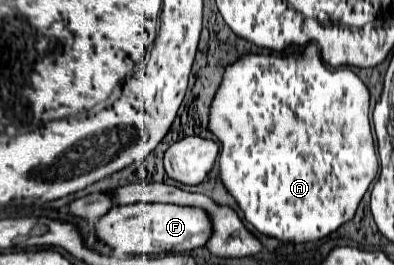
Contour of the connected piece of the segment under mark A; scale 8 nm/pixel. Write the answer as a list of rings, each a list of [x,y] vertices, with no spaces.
[[[309,45],[303,51],[303,57],[277,57],[277,55],[245,55],[237,63],[229,65],[225,69],[223,83],[213,99],[211,115],[209,115],[209,129],[221,143],[219,153],[219,165],[221,165],[221,181],[229,189],[229,193],[237,199],[239,207],[245,213],[245,219],[259,231],[271,237],[277,237],[279,241],[291,241],[291,243],[307,243],[317,241],[335,229],[339,229],[343,223],[353,219],[359,201],[363,199],[367,187],[375,179],[377,173],[377,153],[375,143],[369,127],[369,91],[363,85],[363,81],[351,71],[351,69],[333,69],[329,71],[327,65],[323,65],[321,55],[317,53],[315,45]]]

